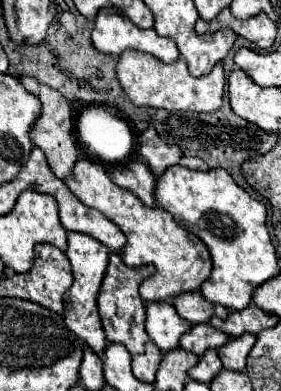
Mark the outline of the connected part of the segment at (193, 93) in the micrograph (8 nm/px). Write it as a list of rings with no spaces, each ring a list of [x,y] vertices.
[[[123,51],[117,61],[117,79],[121,87],[125,89],[127,97],[133,101],[133,105],[141,107],[161,107],[167,111],[203,111],[209,113],[213,109],[221,107],[223,99],[223,67],[217,63],[213,67],[213,73],[203,77],[191,77],[187,71],[187,65],[183,59],[177,59],[175,63],[163,63],[153,55],[147,55],[143,51]]]

